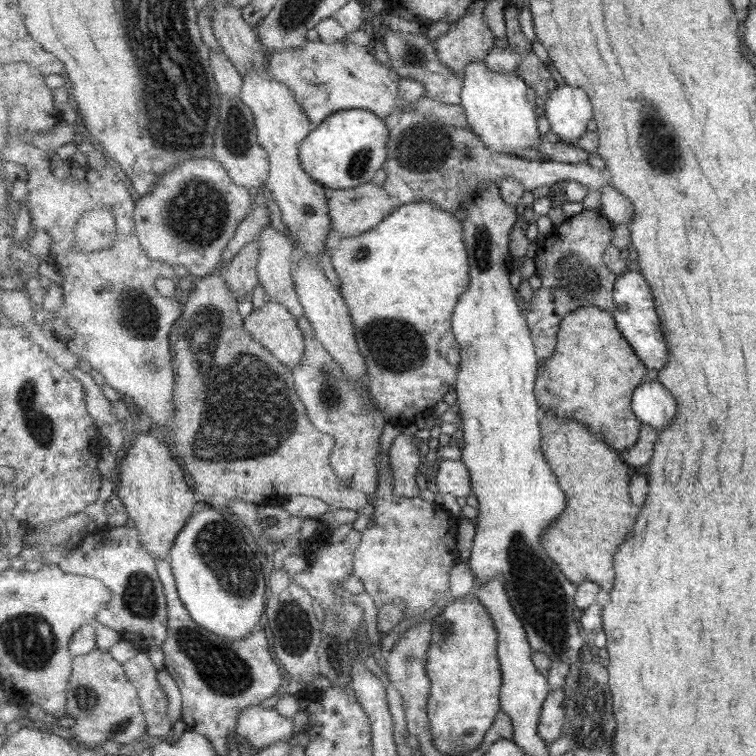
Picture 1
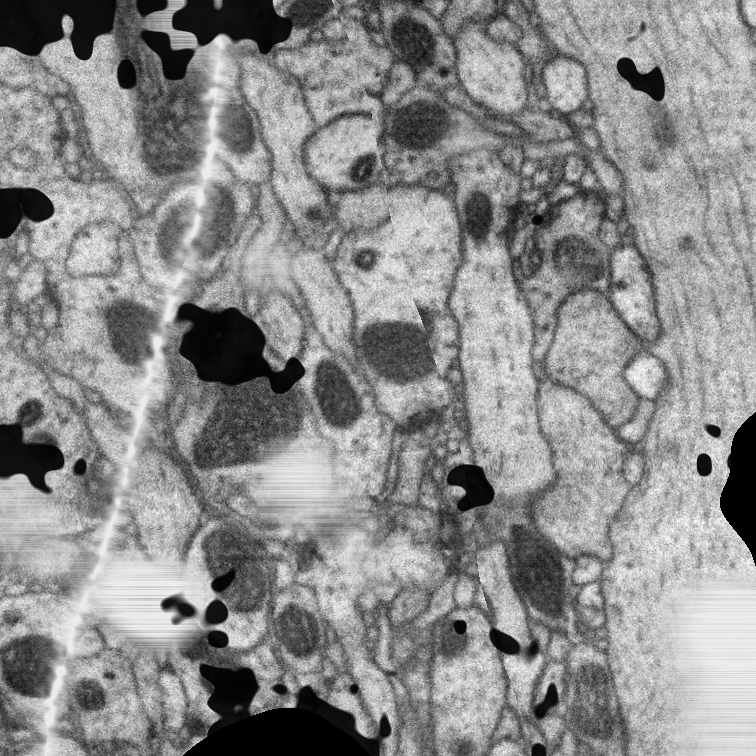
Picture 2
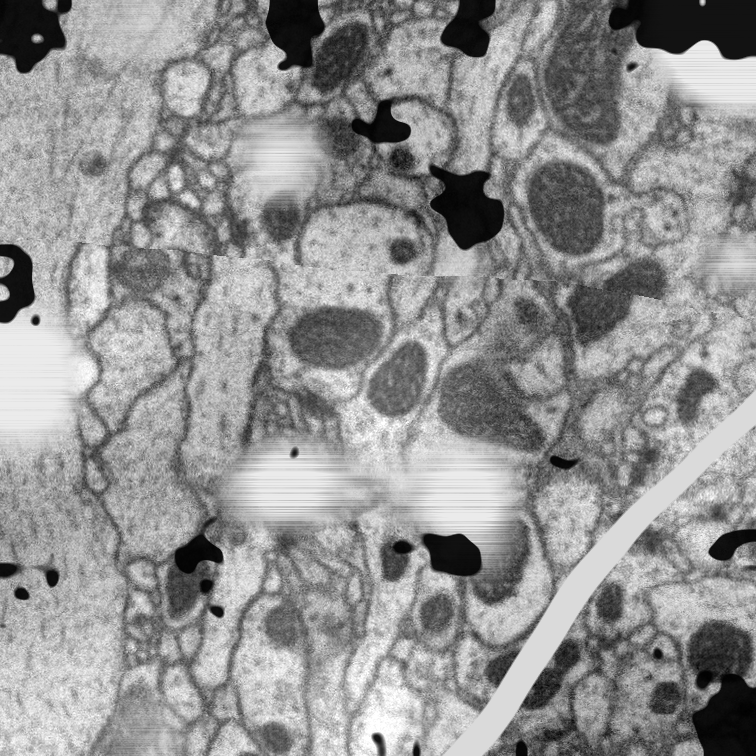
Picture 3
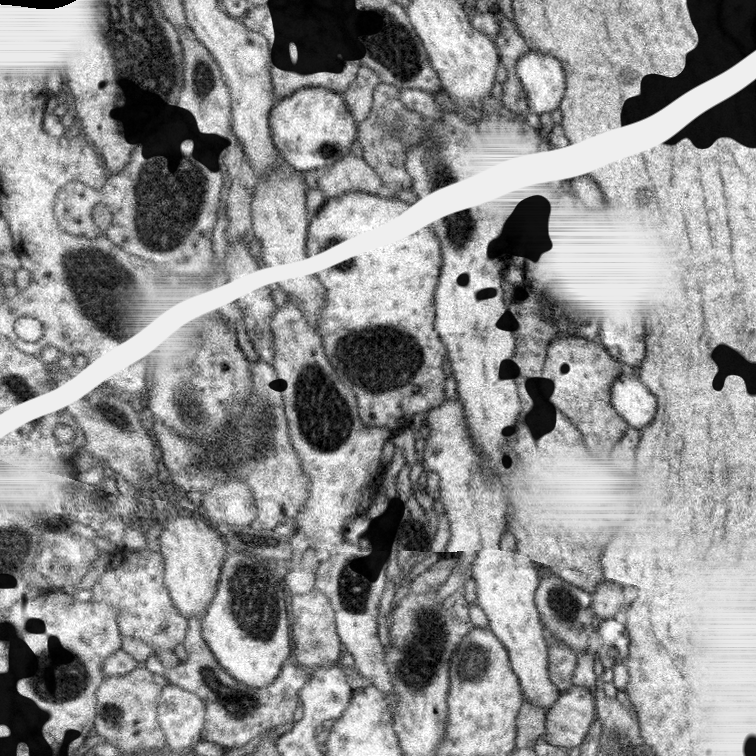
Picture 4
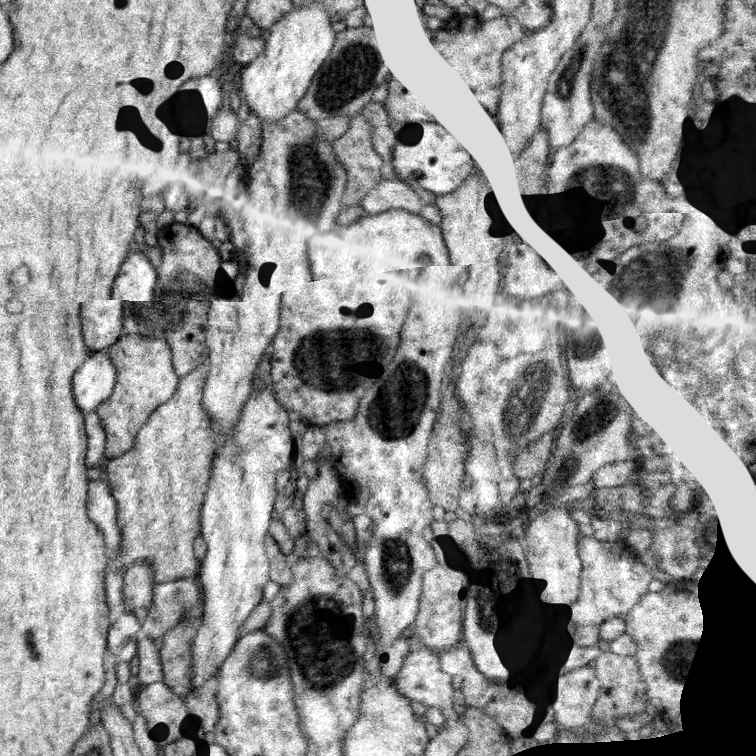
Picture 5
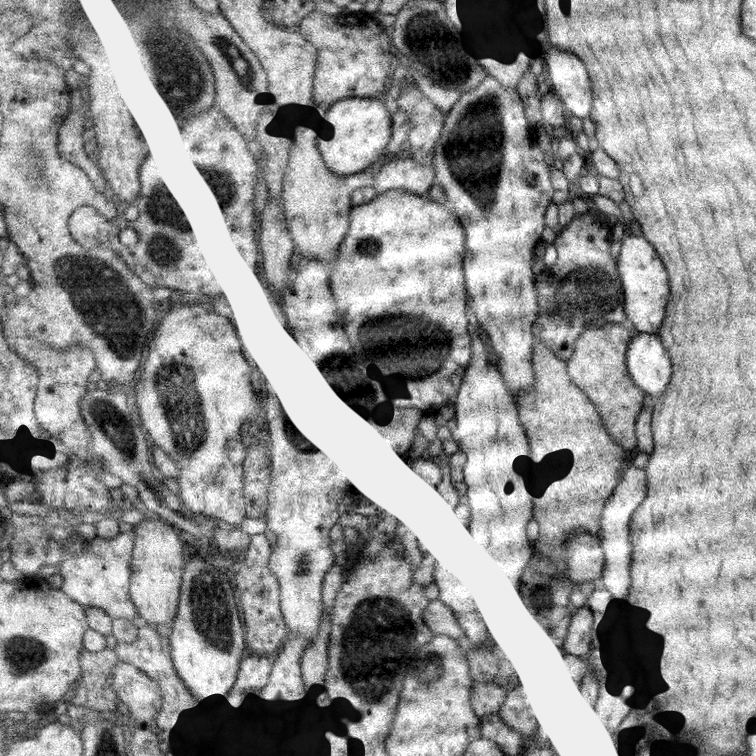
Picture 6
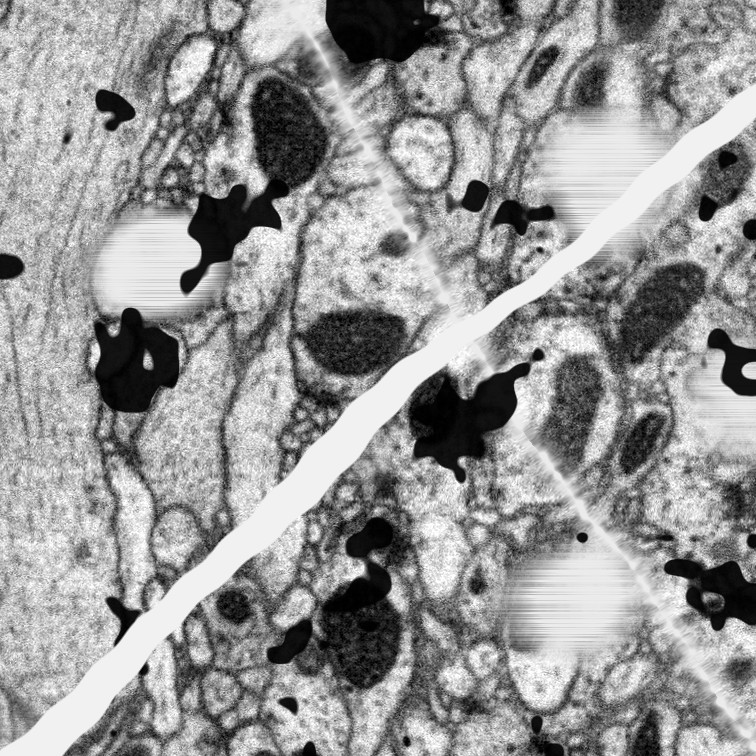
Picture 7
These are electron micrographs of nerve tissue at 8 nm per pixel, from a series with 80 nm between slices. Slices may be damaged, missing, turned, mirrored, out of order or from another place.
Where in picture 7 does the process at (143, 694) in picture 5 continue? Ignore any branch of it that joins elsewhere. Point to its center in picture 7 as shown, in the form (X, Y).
(218, 693)

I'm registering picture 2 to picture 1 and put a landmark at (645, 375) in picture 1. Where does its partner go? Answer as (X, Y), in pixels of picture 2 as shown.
(644, 353)

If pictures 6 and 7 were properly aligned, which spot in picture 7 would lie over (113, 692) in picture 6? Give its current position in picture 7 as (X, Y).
(641, 692)

